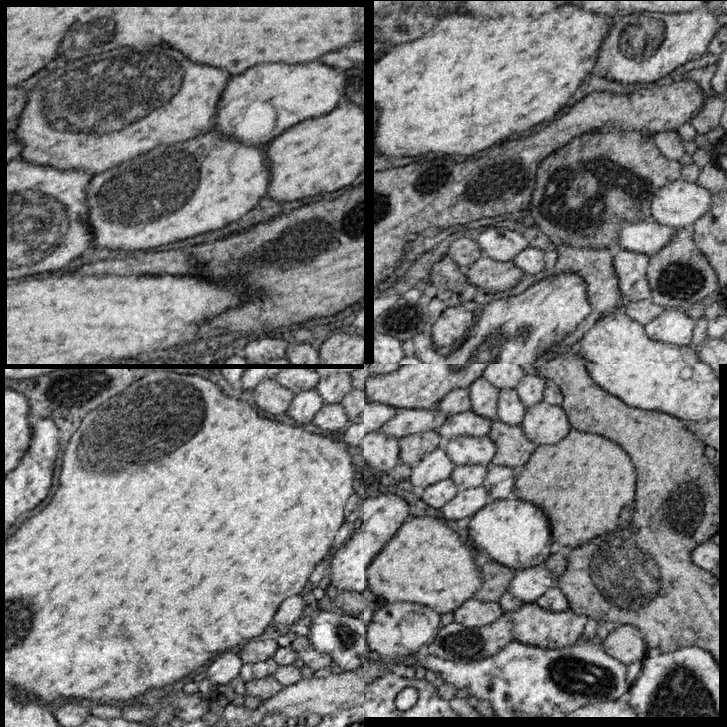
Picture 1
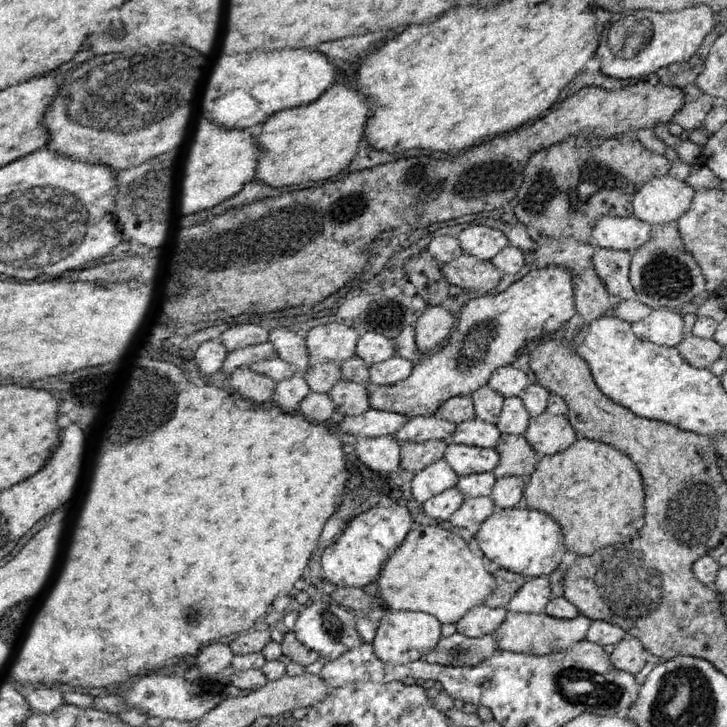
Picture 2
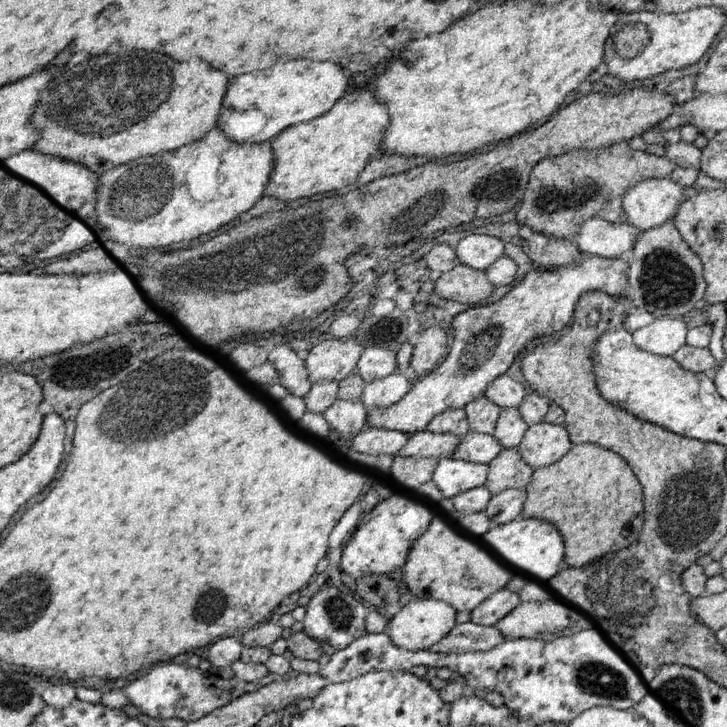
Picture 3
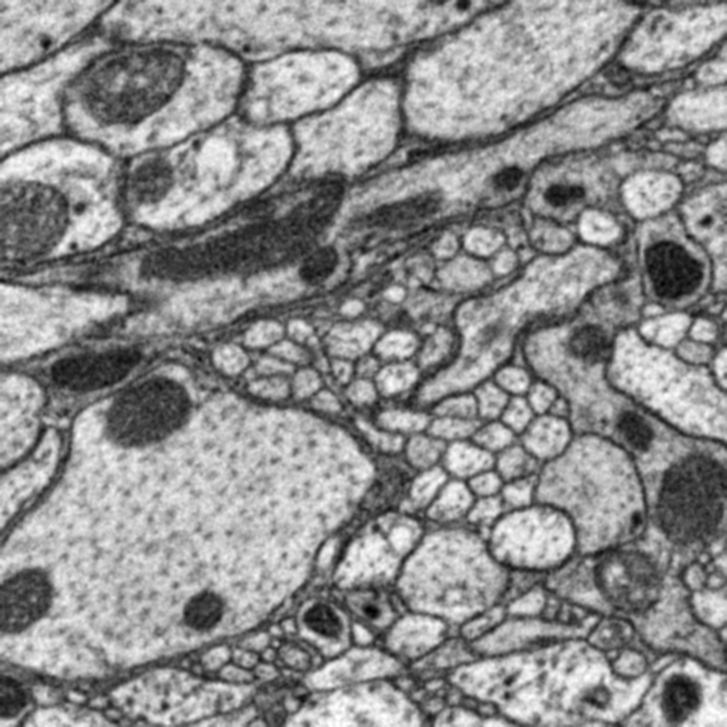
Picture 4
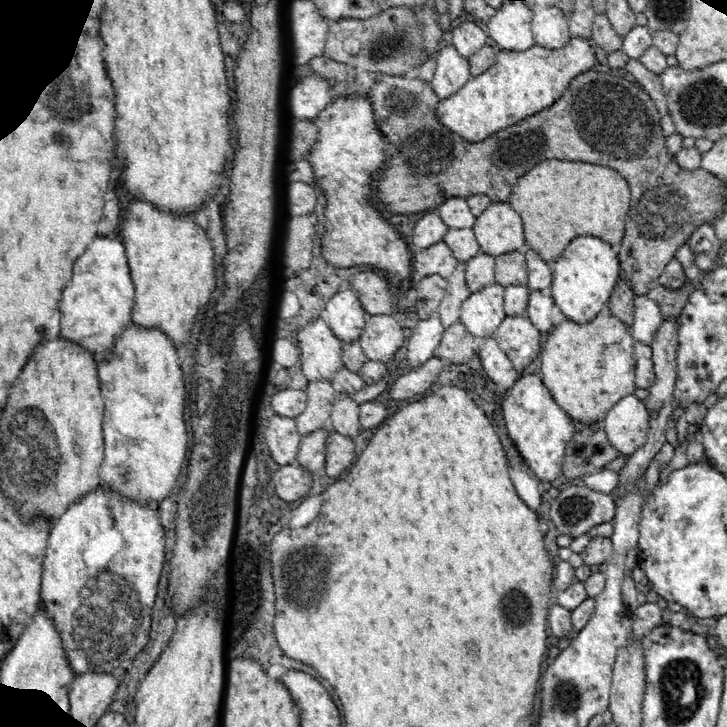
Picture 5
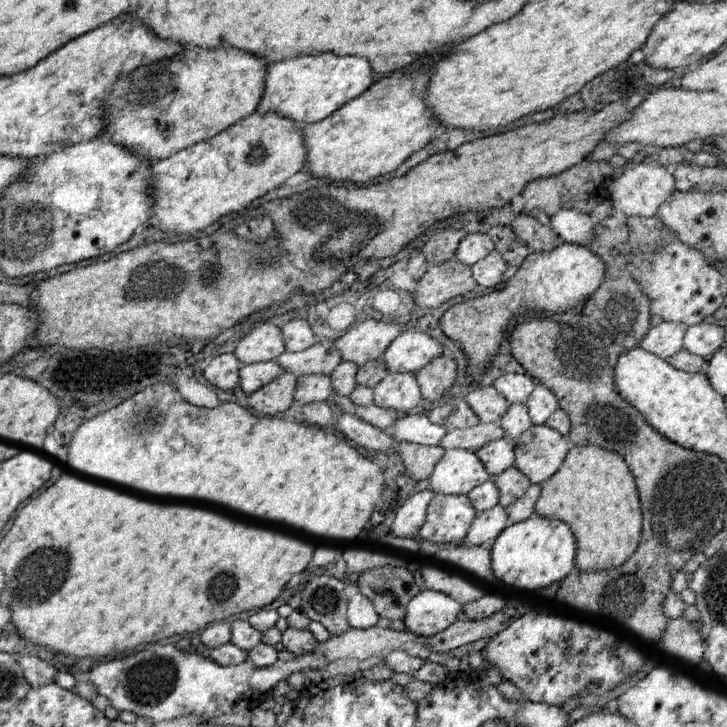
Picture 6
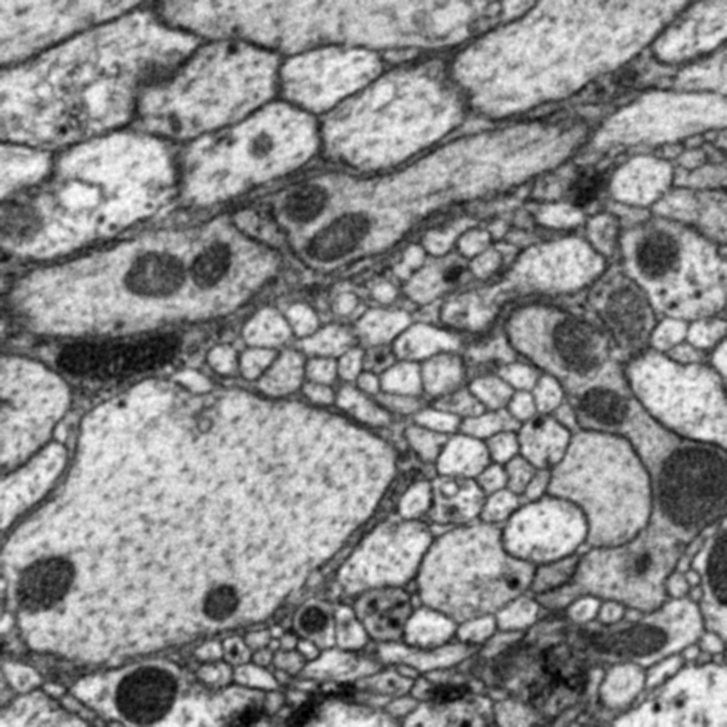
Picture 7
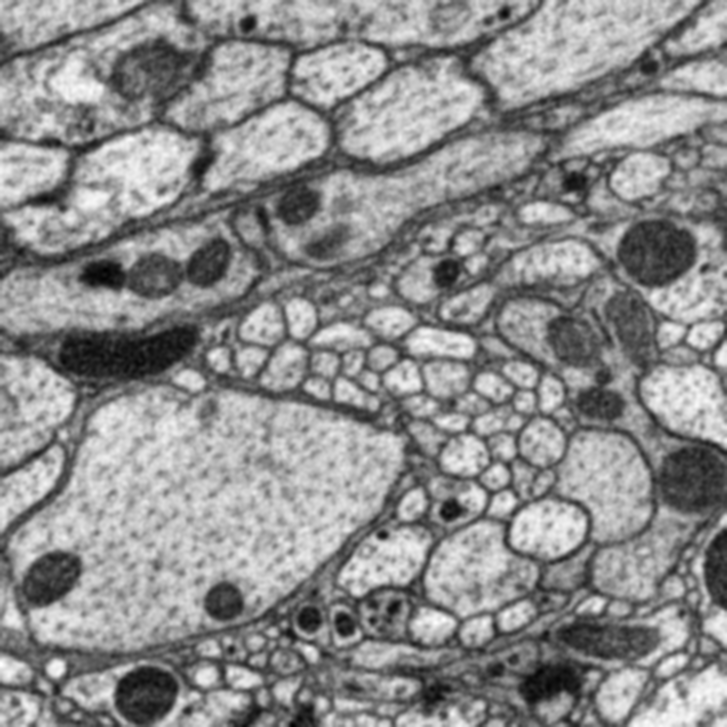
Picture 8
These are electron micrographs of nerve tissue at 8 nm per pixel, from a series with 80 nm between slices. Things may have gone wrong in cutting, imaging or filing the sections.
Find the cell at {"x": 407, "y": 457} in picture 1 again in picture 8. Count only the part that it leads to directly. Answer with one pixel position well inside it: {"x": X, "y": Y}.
{"x": 428, "y": 441}

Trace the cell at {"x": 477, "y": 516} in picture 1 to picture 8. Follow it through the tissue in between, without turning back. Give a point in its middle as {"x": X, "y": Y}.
{"x": 545, "y": 531}

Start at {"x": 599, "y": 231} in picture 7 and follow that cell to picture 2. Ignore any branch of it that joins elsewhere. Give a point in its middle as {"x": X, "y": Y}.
{"x": 646, "y": 586}

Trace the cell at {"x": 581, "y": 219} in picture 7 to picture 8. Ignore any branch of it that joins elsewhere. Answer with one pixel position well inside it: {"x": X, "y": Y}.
{"x": 539, "y": 213}

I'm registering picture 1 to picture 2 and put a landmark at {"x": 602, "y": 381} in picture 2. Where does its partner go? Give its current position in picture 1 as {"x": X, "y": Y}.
{"x": 598, "y": 372}

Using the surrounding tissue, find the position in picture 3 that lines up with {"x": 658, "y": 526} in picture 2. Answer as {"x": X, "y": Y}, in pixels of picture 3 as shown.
{"x": 657, "y": 532}

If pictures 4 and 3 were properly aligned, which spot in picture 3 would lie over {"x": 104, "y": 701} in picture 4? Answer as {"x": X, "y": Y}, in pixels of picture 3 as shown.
{"x": 108, "y": 696}

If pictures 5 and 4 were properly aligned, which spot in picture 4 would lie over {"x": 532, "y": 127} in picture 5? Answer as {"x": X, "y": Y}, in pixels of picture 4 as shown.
{"x": 651, "y": 425}

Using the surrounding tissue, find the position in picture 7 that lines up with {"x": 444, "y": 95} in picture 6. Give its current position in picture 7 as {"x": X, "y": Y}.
{"x": 446, "y": 90}

